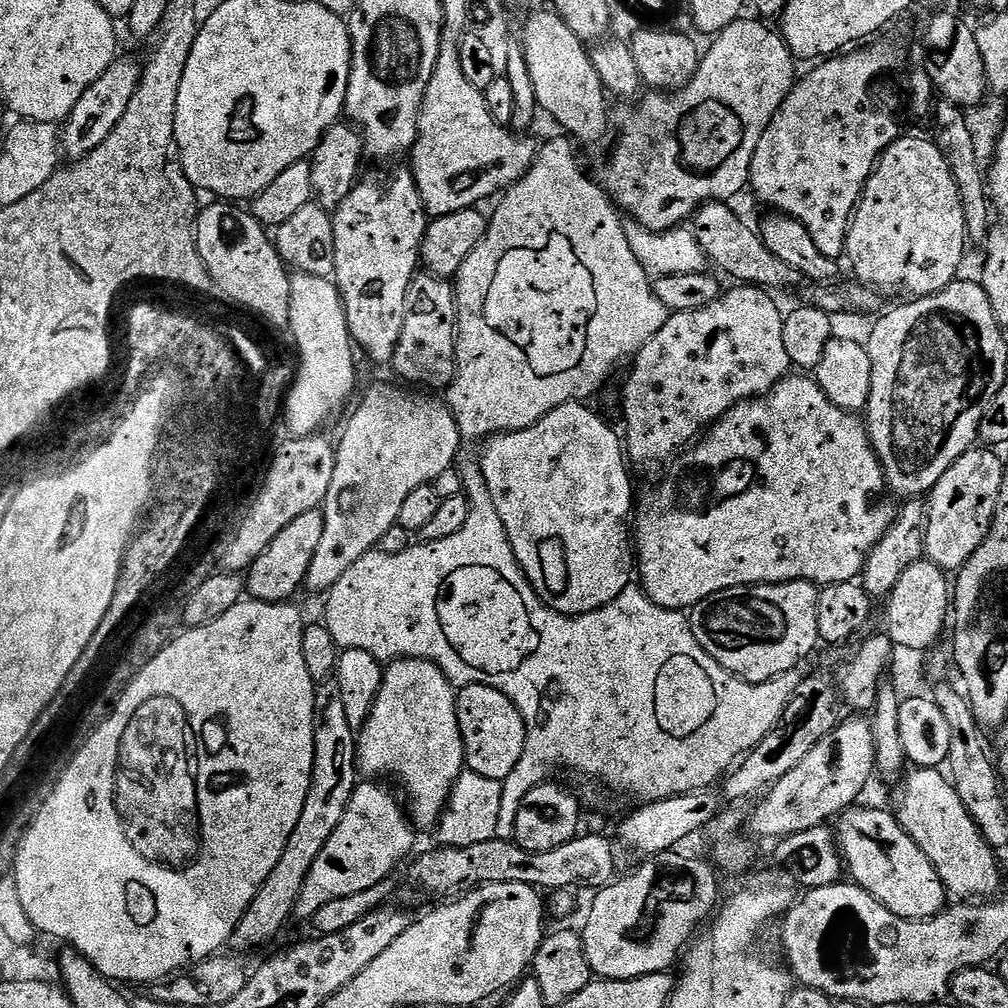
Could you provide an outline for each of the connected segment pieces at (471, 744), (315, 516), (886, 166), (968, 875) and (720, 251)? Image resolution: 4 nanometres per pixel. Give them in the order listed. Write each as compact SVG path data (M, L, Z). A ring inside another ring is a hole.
M465 684L456 693L456 713L458 714L458 726L462 730L464 762L467 771L503 782L510 774L510 770L514 770L514 766L518 766L518 762L526 750L526 726L522 714L514 706L514 702L510 702L510 698L506 698L506 694L502 694L502 690L494 690L494 686Z
M315 510L304 513L294 519L268 546L263 554L253 562L246 572L246 592L251 599L283 604L293 599L299 588L305 587L310 562L314 562L314 554L322 543L324 529L324 513Z
M901 135L881 154L871 178L864 184L864 193L848 225L846 260L856 271L855 279L884 294L891 288L897 288L908 298L932 296L956 279L958 264L966 255L964 244L966 233L962 202L943 154L931 139Z
M916 768L903 777L904 789L896 796L894 815L930 858L945 889L956 898L992 898L1000 888L1002 869L995 850L966 810L958 790L940 768Z
M713 202L703 204L690 221L694 238L698 238L698 246L707 254L713 265L717 264L724 272L729 272L736 282L743 282L748 286L755 286L765 290L772 288L788 288L791 284L799 285L802 278L798 270L790 270L786 262L774 258L770 250L760 241L759 231L748 224L732 209L728 202Z

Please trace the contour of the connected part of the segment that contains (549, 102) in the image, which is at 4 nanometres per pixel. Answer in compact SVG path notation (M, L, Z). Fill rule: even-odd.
M536 10L529 16L532 17L524 24L522 47L526 64L530 66L539 111L553 116L573 141L581 140L584 144L600 141L608 130L610 100L598 78L598 70L594 70L585 41L579 40L555 11Z

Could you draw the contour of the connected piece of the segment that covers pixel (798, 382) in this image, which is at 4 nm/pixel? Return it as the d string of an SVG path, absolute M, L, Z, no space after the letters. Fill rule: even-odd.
M789 374L779 380L766 395L742 400L733 406L722 419L707 429L708 440L701 439L695 446L679 453L671 465L672 473L657 488L650 489L641 500L639 497L634 512L634 556L638 561L638 584L658 606L691 610L698 602L731 588L785 584L791 580L810 580L817 586L823 586L856 580L863 573L868 555L886 534L894 519L894 508L890 505L872 504L872 500L879 498L880 491L885 491L884 468L872 448L865 421L857 413L834 406L834 402L826 398L815 379L808 377L807 380L804 376L807 375Z

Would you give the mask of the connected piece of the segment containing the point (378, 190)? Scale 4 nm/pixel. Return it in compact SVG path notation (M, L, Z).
M408 166L385 180L361 179L350 198L332 213L334 283L344 303L355 347L376 364L391 365L398 338L402 338L406 294L421 267L420 247L429 223L428 211Z

